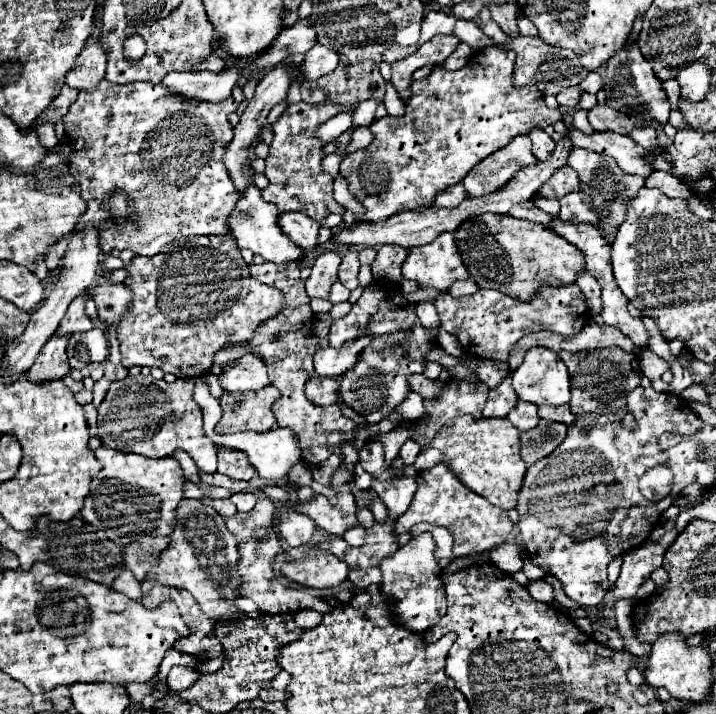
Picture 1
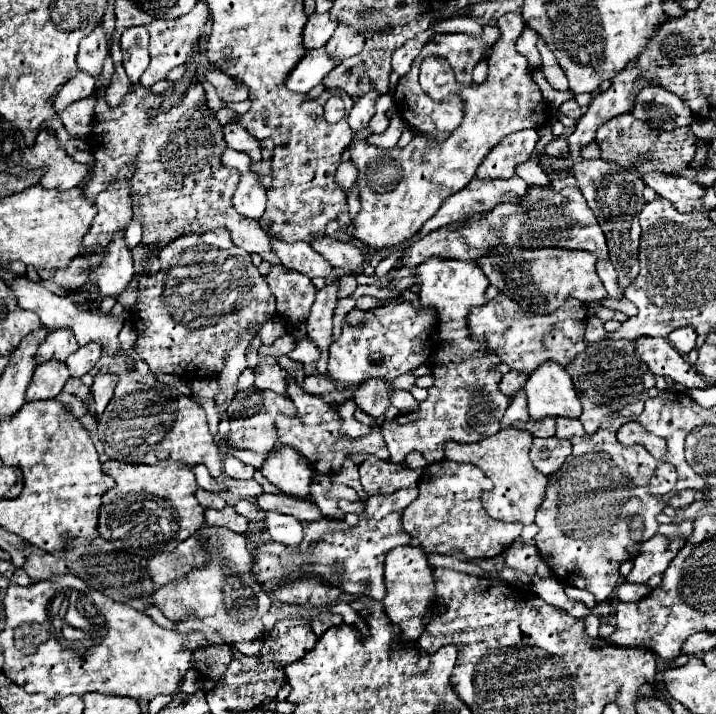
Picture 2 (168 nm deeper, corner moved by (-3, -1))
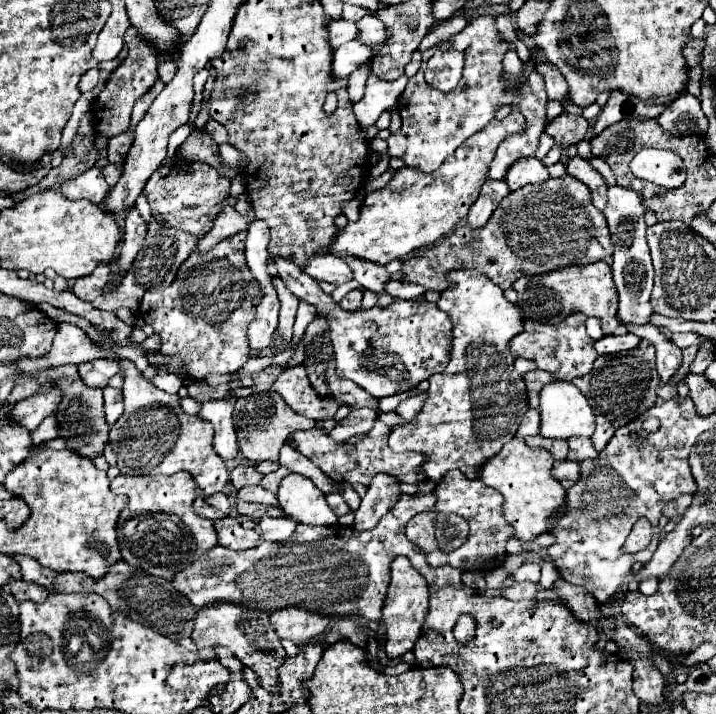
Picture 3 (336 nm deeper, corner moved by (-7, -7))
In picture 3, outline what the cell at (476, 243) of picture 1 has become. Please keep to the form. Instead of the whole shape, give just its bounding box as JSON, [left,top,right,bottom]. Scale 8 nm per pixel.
[511,263,617,331]

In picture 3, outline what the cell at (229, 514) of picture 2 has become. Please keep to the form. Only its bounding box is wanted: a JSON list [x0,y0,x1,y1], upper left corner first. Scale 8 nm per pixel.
[217,519,259,549]

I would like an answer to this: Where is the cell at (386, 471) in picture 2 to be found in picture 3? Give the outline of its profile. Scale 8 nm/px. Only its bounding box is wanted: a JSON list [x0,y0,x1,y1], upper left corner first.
[355,473,401,529]

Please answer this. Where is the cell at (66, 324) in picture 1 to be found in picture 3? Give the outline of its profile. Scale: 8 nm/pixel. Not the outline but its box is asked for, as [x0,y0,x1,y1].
[9,365,109,459]

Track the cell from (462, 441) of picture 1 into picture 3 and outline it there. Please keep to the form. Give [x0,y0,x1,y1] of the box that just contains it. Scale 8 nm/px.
[479,437,565,541]

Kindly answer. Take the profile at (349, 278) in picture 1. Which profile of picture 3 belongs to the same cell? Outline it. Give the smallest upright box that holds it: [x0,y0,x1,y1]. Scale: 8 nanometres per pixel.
[341,291,363,311]

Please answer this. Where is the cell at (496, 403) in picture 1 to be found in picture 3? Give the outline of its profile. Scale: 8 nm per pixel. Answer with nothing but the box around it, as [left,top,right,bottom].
[517,409,539,437]

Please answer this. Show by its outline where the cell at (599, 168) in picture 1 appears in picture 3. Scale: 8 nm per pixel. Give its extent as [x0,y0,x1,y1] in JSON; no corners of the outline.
[603,185,653,325]

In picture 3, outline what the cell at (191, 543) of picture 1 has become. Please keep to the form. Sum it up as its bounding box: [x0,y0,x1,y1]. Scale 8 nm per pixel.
[191,601,285,693]

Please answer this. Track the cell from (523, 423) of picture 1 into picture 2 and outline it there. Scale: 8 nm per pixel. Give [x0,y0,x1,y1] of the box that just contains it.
[523,419,555,437]

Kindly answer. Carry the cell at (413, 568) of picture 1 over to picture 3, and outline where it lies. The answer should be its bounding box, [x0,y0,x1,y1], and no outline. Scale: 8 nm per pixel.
[383,555,429,659]

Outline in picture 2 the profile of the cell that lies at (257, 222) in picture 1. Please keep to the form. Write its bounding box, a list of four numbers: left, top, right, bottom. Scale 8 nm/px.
[271,239,333,279]

